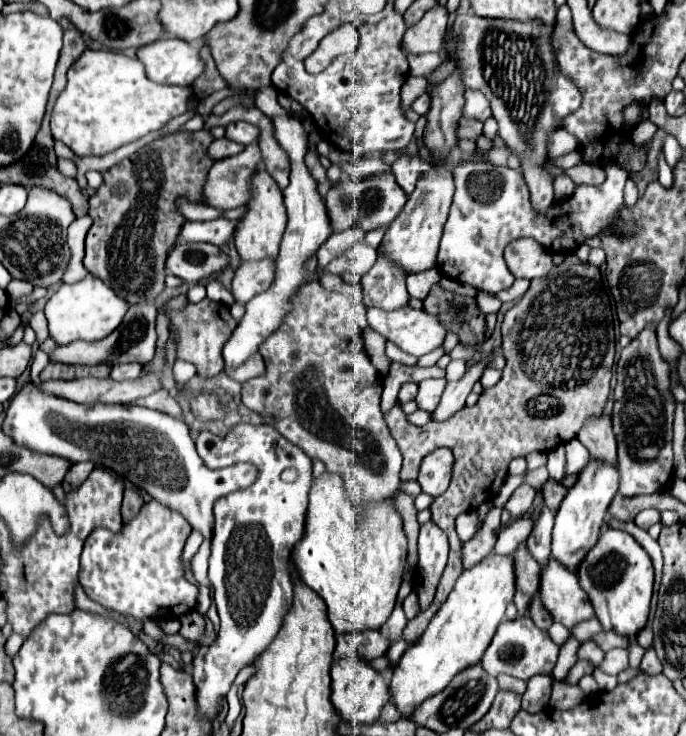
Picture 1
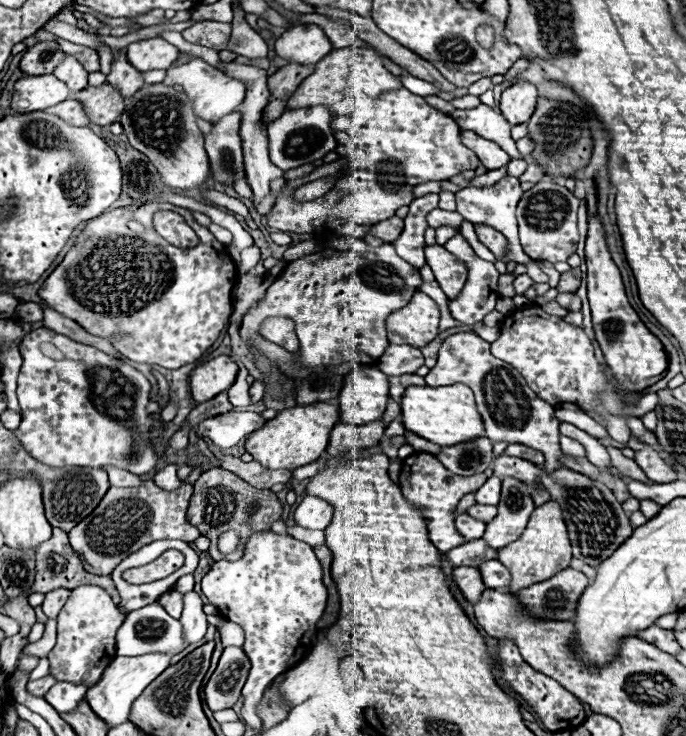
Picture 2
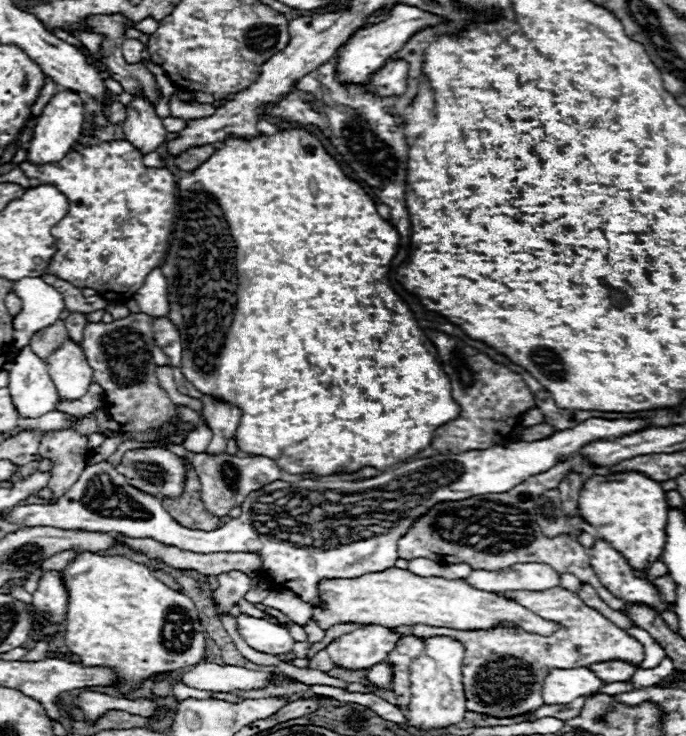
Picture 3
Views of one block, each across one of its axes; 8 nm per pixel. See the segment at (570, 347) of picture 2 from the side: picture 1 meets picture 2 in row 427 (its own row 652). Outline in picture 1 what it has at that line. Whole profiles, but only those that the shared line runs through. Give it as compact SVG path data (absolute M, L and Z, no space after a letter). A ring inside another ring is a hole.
M612 648L612 650L608 650L604 654L604 660L596 668L606 672L606 674L612 674L612 676L620 674L622 670L628 668L628 652L626 652L626 648Z

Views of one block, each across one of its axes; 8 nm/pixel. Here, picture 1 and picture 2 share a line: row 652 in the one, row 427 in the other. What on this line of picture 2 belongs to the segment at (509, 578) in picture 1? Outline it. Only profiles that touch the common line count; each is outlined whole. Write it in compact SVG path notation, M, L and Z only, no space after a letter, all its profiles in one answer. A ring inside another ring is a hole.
M464 384L454 386L410 386L402 396L402 424L408 432L426 438L438 446L452 446L484 434L484 422L476 410L474 394Z

